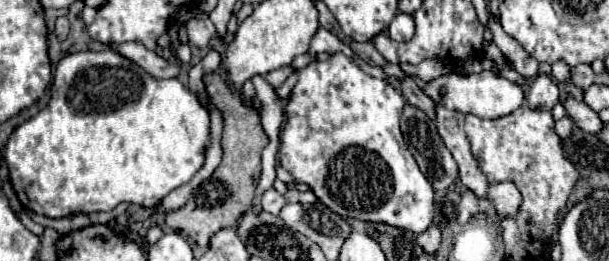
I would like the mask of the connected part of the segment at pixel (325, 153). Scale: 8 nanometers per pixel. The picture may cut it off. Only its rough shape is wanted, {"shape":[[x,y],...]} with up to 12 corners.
{"shape":[[344,54],[300,70],[280,164],[344,218],[422,234],[404,98]]}

